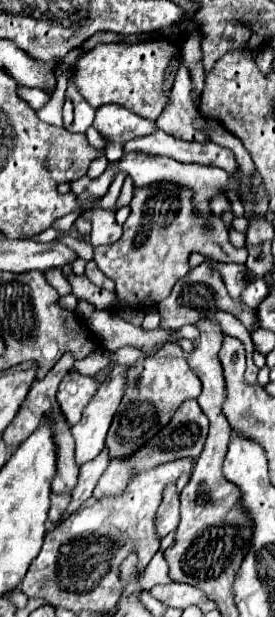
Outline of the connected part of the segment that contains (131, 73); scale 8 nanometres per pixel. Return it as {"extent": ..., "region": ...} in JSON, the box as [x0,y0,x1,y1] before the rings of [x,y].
{"extent":[72,38,180,120],"region":[[[160,38],[140,44],[96,44],[76,60],[72,82],[92,108],[102,104],[120,104],[142,118],[156,120],[158,112],[162,112],[168,102],[168,92],[162,92],[164,68],[176,52],[180,52],[178,40]]]}

